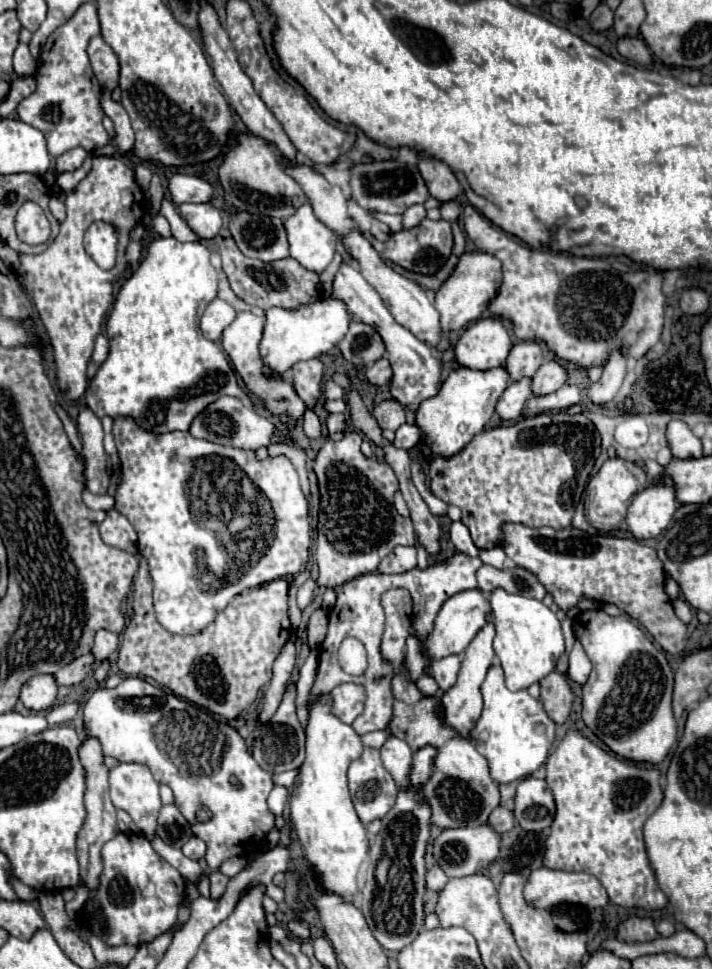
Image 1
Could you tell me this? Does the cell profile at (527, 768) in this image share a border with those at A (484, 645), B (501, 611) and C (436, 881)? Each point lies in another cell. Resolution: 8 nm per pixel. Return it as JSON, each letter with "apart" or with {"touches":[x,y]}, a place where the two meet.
{"A":{"touches":[482,700]},"B":{"touches":[505,681]},"C":"apart"}

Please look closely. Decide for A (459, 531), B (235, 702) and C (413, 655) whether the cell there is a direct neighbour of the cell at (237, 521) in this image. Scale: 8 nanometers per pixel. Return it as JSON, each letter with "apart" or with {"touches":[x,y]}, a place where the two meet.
{"A":"apart","B":{"touches":[212,620]},"C":"apart"}

